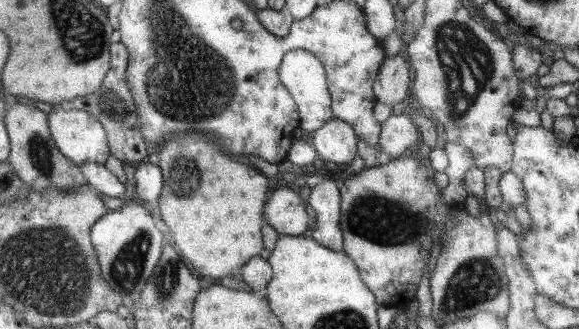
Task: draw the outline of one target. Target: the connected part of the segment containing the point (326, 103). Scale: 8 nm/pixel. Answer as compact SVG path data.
M301 49L288 51L278 67L278 73L281 83L300 109L300 127L303 134L310 135L329 121L332 109L327 79L323 65L312 53Z

